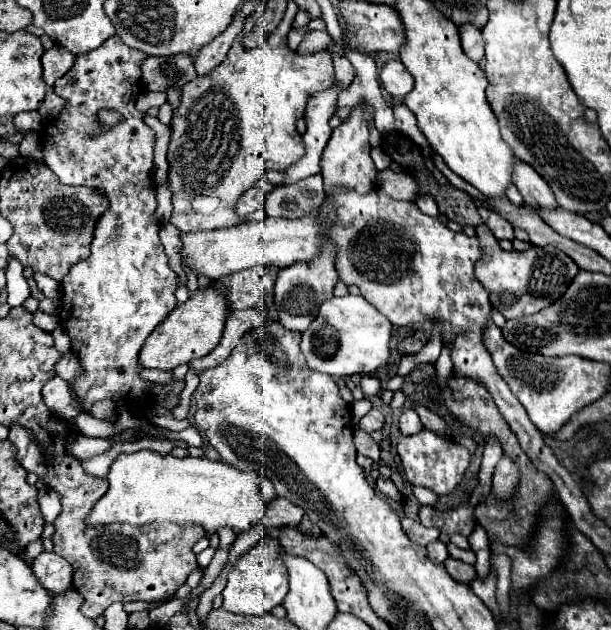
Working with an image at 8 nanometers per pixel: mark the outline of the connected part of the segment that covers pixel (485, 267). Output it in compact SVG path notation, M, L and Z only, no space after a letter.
M479 226L475 228L475 232L483 250L481 260L475 264L475 276L489 292L491 306L497 308L505 318L521 318L547 308L565 292L565 288L579 272L577 264L555 246L545 246L545 248L531 246L525 252L517 250L507 252L499 246L499 242L493 238L487 226Z

